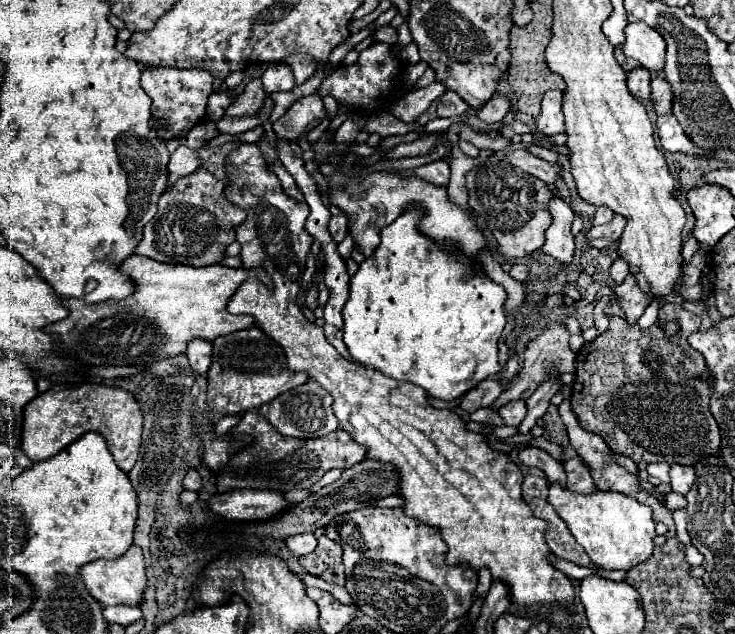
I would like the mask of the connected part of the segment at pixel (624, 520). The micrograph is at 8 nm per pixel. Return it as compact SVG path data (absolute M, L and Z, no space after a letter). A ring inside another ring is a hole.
M559 483L549 485L547 499L553 505L553 509L559 513L559 517L567 523L575 541L585 547L593 565L607 571L613 569L629 571L639 563L643 563L647 557L651 557L653 539L657 535L655 521L651 517L651 509L647 505L641 505L637 499L611 491L579 495L579 493L571 493Z

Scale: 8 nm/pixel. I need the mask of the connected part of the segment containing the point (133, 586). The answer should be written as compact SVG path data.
M131 545L129 551L115 559L115 561L105 561L99 559L95 563L87 563L81 567L81 577L89 589L89 593L99 601L99 603L107 603L107 605L119 605L119 603L127 603L127 605L141 605L143 603L143 591L147 587L147 575L145 575L145 561L143 561L143 553L137 545Z

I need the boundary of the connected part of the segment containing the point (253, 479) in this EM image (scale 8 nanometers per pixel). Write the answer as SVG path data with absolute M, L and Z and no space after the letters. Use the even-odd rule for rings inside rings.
M247 411L241 417L241 423L231 431L231 435L251 435L255 443L233 455L227 471L219 475L217 489L231 491L231 489L277 489L277 491L291 491L291 489L311 489L329 469L335 467L353 467L365 461L367 447L355 443L351 435L343 429L333 431L327 437L319 439L291 439L283 437L263 415L257 411Z

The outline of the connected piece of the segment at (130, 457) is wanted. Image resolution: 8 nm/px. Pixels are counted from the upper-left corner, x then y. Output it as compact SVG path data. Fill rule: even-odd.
M81 383L79 387L55 385L49 391L37 395L23 409L23 433L19 449L33 461L45 461L89 431L101 433L109 445L109 451L121 471L129 473L137 461L141 445L143 415L133 395L105 385Z

